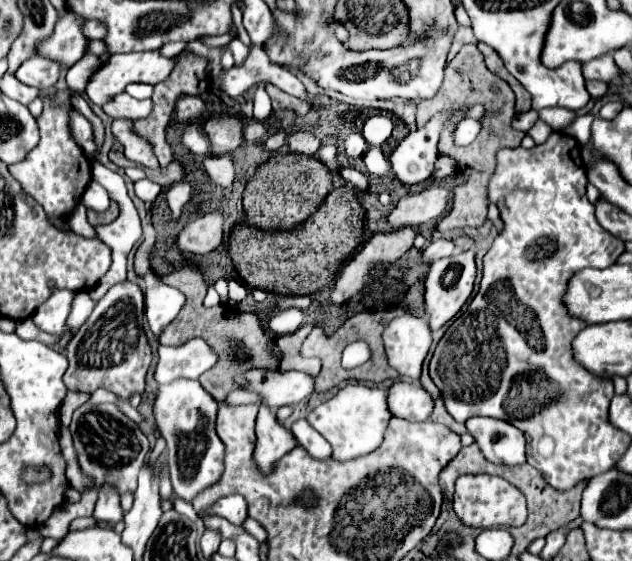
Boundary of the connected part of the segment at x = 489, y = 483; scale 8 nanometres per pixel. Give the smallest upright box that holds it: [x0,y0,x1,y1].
[455,475,528,527]

